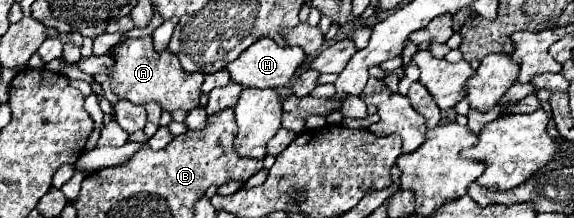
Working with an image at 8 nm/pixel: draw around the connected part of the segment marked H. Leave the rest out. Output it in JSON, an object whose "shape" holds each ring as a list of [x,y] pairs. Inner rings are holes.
{"shape":[[[258,39],[258,43],[242,51],[242,55],[236,61],[228,63],[224,69],[230,73],[230,79],[242,87],[258,87],[258,89],[284,87],[288,85],[288,81],[292,79],[292,75],[296,73],[296,69],[302,65],[304,59],[306,55],[300,47],[280,47],[270,39]]]}

